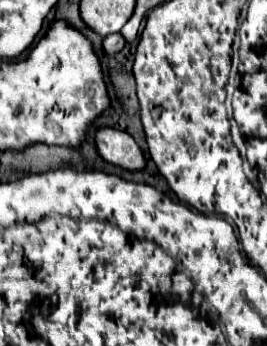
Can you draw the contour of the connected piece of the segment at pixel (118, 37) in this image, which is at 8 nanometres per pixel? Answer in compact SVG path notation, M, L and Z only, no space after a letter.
M118 32L118 34L110 34L110 36L106 36L104 38L104 52L106 54L116 54L116 52L120 52L122 48L124 48L124 36Z

